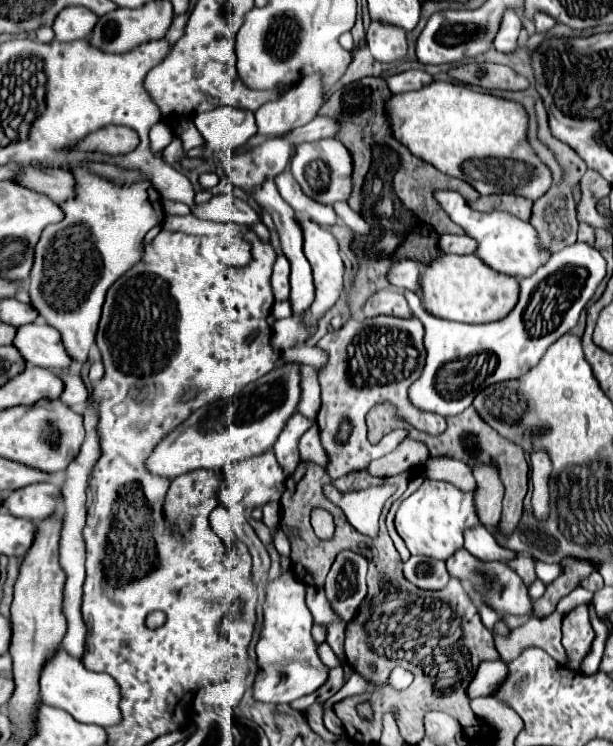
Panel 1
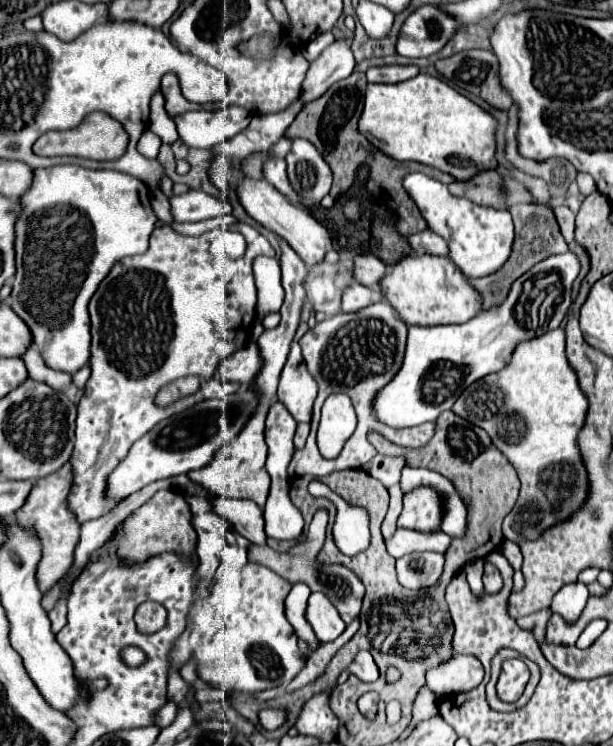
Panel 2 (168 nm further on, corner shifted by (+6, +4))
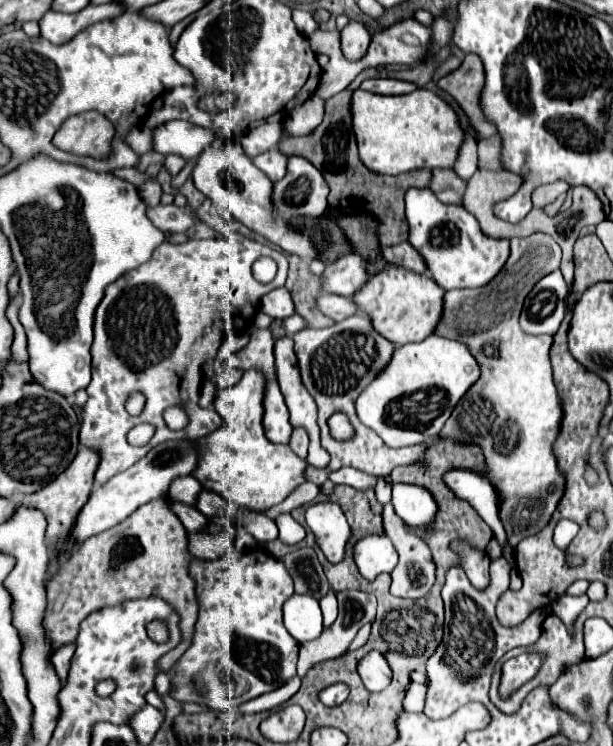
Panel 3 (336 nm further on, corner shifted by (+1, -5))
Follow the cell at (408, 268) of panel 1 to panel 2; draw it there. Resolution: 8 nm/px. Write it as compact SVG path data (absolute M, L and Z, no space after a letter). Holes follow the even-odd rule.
M362 253L354 257L354 269L352 269L352 277L370 289L378 289L378 281L380 277L384 277L388 265L382 263L376 255L372 253Z

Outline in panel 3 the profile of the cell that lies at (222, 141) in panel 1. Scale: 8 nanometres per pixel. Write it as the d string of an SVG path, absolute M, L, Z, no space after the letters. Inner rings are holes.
M167 122L153 130L153 148L165 156L179 154L185 160L197 158L207 146L217 140L217 134L209 128L195 126L191 122Z

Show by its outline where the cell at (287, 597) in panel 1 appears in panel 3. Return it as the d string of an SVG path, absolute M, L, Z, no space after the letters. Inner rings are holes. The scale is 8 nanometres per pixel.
M233 546L223 558L193 562L199 620L189 650L177 666L173 698L205 704L213 710L237 712L237 706L277 690L297 676L299 642L283 626L283 604L293 594L285 566L261 548L243 552Z

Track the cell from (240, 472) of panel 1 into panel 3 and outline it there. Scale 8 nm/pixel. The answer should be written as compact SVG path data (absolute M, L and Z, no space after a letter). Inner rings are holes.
M247 370L239 384L219 390L215 396L215 410L223 418L223 426L201 440L205 446L205 458L197 468L197 480L205 490L221 494L227 502L249 506L251 510L265 512L281 504L301 482L305 482L303 470L307 466L289 446L273 444L263 434L263 398L267 390L267 378L261 370Z

